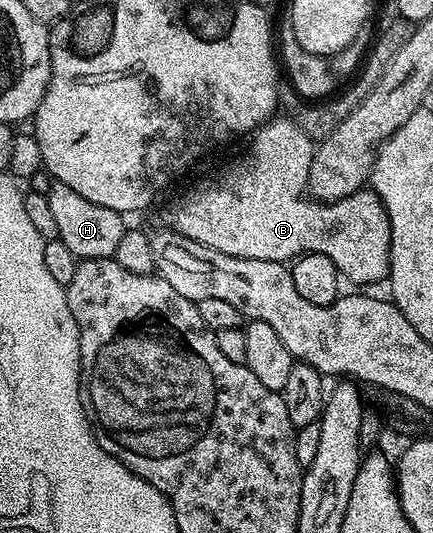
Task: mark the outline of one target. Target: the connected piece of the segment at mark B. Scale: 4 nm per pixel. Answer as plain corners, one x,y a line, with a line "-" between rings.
274,116
272,119
260,125
252,134
253,146
246,151
242,157
234,159
230,165
225,165
210,181
205,181
202,185
197,185
194,189
189,189
173,206
169,209
165,221
170,230
179,235
183,235
187,239
191,239
195,243
203,243
203,247
215,247
215,251
223,251
223,255
235,255
239,259
267,259
268,261
279,261
282,263
292,262
301,256
302,253
318,253
319,255
327,255
327,259
331,259
331,263
335,263
337,272
341,274
346,282
354,281
354,286
369,287
365,285
373,285
376,281
384,282
389,275
389,222
382,209
380,201
372,192
362,191
353,193
350,197
344,197
341,201
330,201
322,203
316,199
308,199
309,201
300,201
297,198
297,181
301,183
308,182
309,172
311,171
311,159
313,158
313,150
315,143
298,127
296,121
288,116

